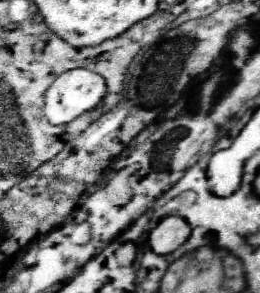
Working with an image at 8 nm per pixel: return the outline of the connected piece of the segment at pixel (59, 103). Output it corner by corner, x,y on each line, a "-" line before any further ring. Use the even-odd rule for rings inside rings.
86,77
86,83
50,85
46,91
46,117
52,125
66,125
84,111
94,109
106,95
102,77

